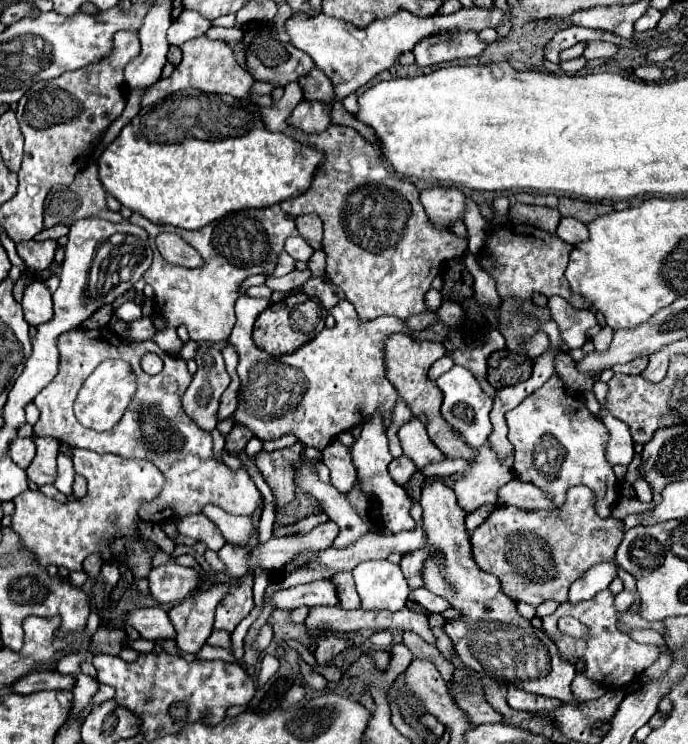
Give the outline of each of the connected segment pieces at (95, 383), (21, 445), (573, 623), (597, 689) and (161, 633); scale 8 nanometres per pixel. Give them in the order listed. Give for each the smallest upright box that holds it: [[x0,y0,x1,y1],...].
[[75,360,137,430],[9,438,35,468],[558,616,589,640],[573,674,605,700],[123,608,175,640]]

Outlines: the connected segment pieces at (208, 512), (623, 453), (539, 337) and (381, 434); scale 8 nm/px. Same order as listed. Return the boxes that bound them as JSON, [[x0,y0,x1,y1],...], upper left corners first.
[[202,504,259,546],[597,412,633,466],[527,332,549,358],[351,414,415,532]]

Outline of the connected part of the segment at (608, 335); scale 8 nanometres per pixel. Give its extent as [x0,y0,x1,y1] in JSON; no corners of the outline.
[593,326,613,352]

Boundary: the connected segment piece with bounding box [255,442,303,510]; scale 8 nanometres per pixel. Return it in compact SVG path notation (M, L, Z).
M297 442L289 448L281 448L273 452L261 450L255 456L255 464L263 474L265 482L271 486L279 510L285 508L295 498L295 484L293 484L295 470L291 468L291 460L297 460L301 452L303 452L303 444Z

